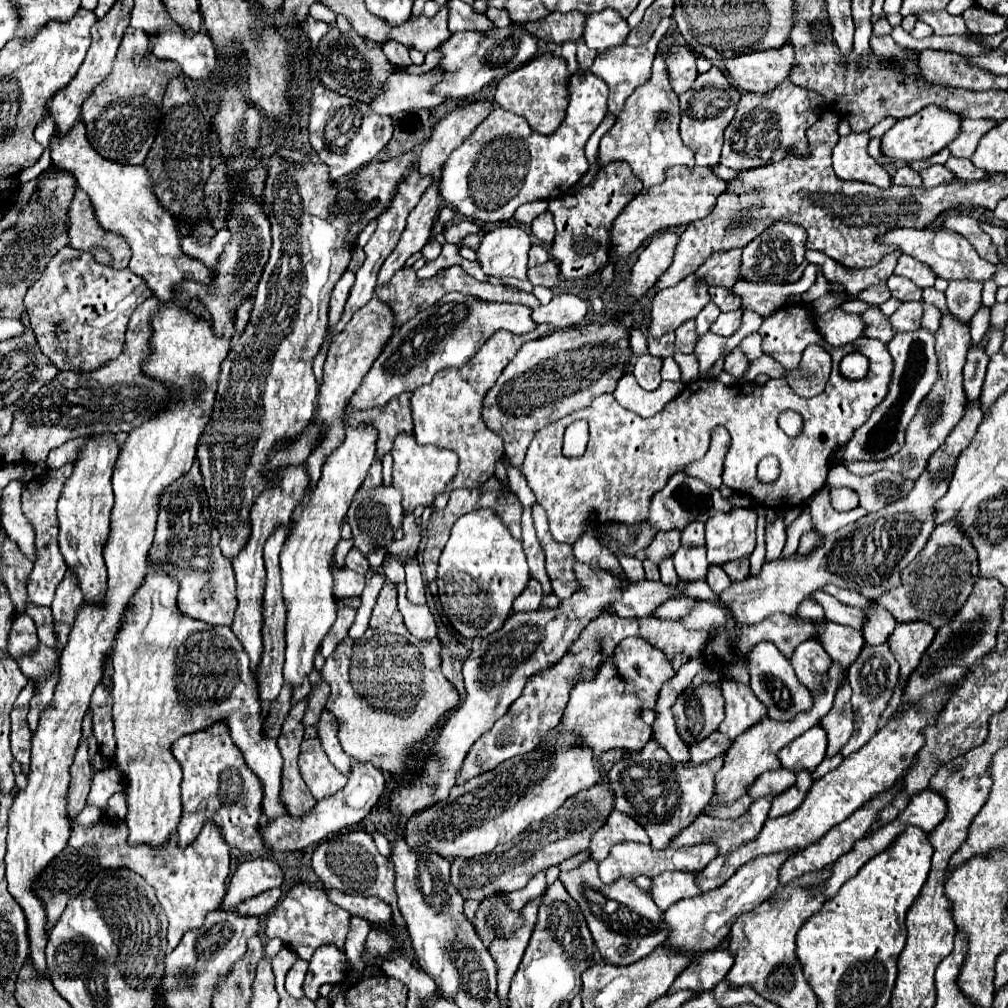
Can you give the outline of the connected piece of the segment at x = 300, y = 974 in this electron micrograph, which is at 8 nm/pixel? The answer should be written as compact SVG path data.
M301 958L293 964L293 968L287 972L287 980L285 980L285 990L295 996L295 998L303 998L303 990L301 990L301 984L303 984L303 978L307 974L307 962L303 962Z

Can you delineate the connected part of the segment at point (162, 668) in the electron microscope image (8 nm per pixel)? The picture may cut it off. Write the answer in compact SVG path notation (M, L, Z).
M149 568L143 586L133 594L131 606L125 610L125 618L115 636L115 646L111 652L113 662L113 722L115 722L115 768L123 774L125 796L127 796L127 816L125 824L129 828L129 846L151 846L165 848L169 836L177 830L181 818L181 766L171 752L173 742L197 728L207 728L223 718L231 720L233 741L240 749L247 766L257 774L263 788L263 816L275 820L287 814L281 800L281 768L283 758L277 746L277 738L267 738L263 730L259 688L255 686L255 676L249 668L249 658L229 626L211 626L193 618L179 614L175 606L179 584L171 580L163 570Z

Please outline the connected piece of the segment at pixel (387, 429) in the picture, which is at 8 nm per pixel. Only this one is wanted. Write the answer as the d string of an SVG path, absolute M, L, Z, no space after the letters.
M403 394L399 398L393 398L383 408L371 408L371 410L357 410L347 416L349 426L361 426L371 424L377 428L377 458L383 460L385 454L391 452L393 440L399 434L413 434L413 420L411 420L411 408L409 408L409 394Z

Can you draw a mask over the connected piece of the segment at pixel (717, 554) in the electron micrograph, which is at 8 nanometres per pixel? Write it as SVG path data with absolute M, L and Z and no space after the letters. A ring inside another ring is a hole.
M751 508L717 512L705 522L705 544L709 564L723 566L755 550L757 514Z

